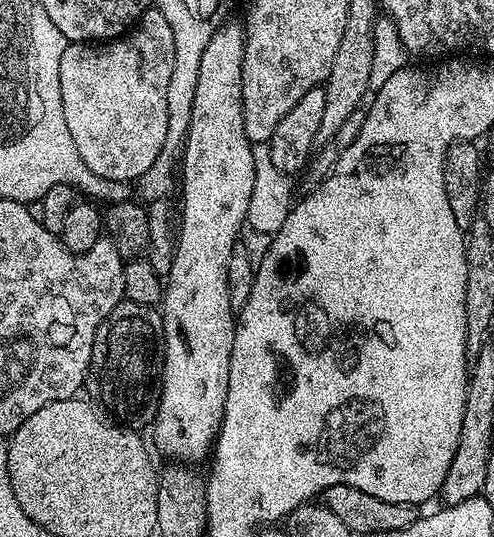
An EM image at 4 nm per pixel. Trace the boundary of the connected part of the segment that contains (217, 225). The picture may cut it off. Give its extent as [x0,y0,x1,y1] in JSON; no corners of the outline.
[152,19,256,463]

